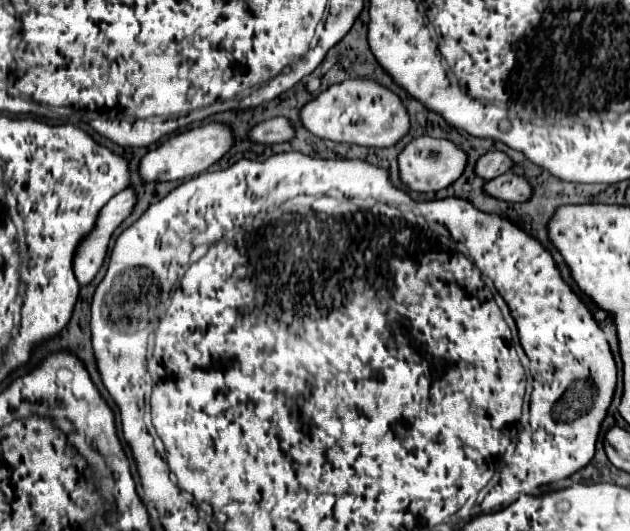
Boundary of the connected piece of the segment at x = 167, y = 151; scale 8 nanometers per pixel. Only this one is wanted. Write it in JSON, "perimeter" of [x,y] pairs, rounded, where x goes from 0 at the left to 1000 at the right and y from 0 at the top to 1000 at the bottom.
{"perimeter":[[[332,230],[294,249],[284,249],[278,256],[271,256],[268,264],[262,264],[256,275],[249,275],[246,282],[233,286],[224,298],[221,309],[221,328],[230,343],[262,343],[262,339],[290,339],[290,335],[303,335],[313,331],[319,324],[325,324],[335,309],[341,309],[348,298],[354,298],[373,271],[373,256],[363,234],[354,230]]]}

